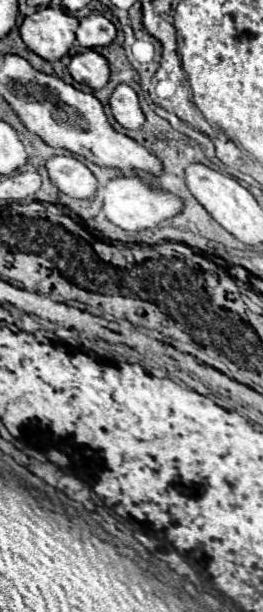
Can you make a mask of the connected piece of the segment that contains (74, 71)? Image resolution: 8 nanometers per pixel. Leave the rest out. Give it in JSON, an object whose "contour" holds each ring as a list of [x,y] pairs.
{"contour":[[[94,50],[72,56],[68,64],[68,72],[76,82],[86,84],[94,90],[102,88],[108,82],[108,74],[110,74],[106,58]]]}

